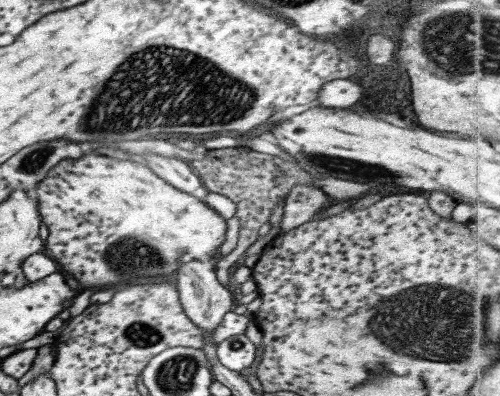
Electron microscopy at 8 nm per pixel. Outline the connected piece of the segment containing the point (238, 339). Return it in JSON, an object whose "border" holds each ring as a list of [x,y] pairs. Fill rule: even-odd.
{"border":[[[236,335],[218,342],[215,356],[221,366],[239,373],[248,368],[255,356],[255,346],[244,335]]]}

